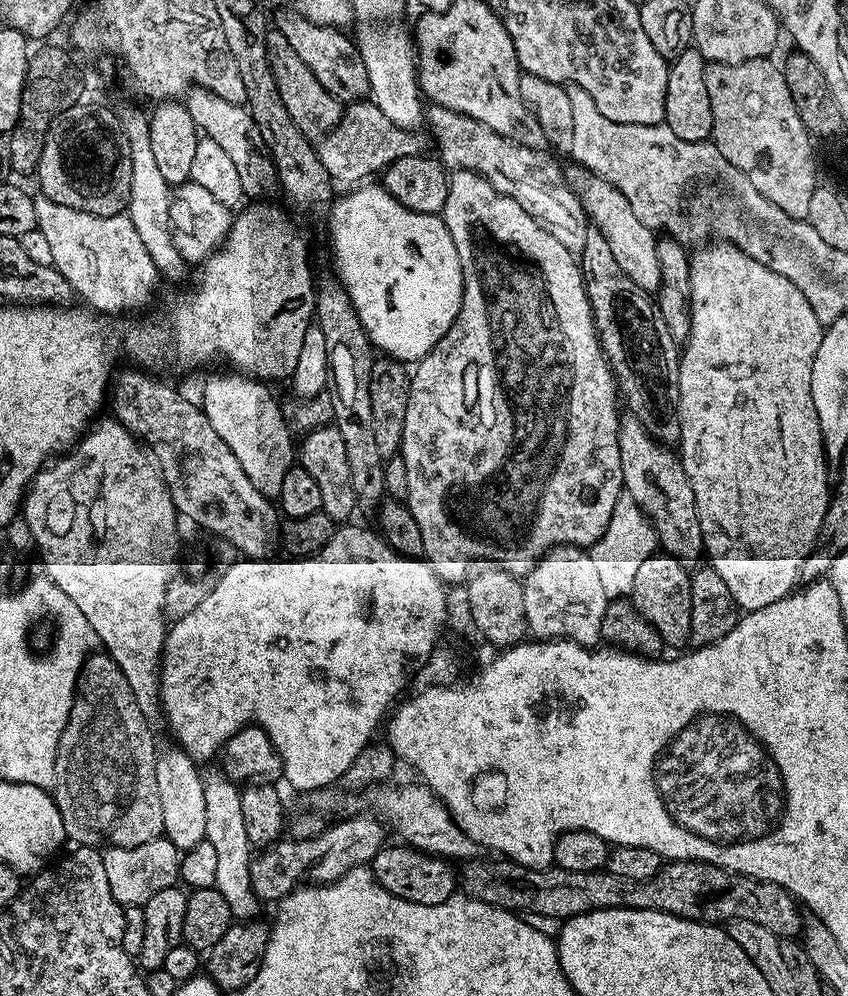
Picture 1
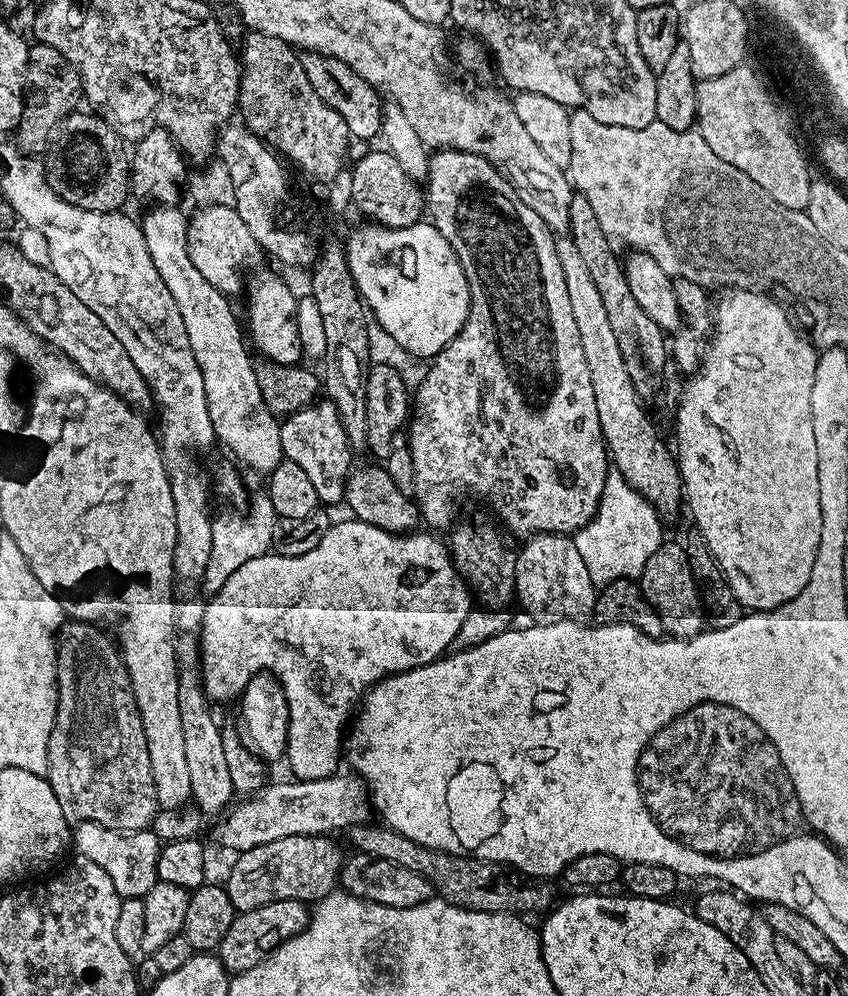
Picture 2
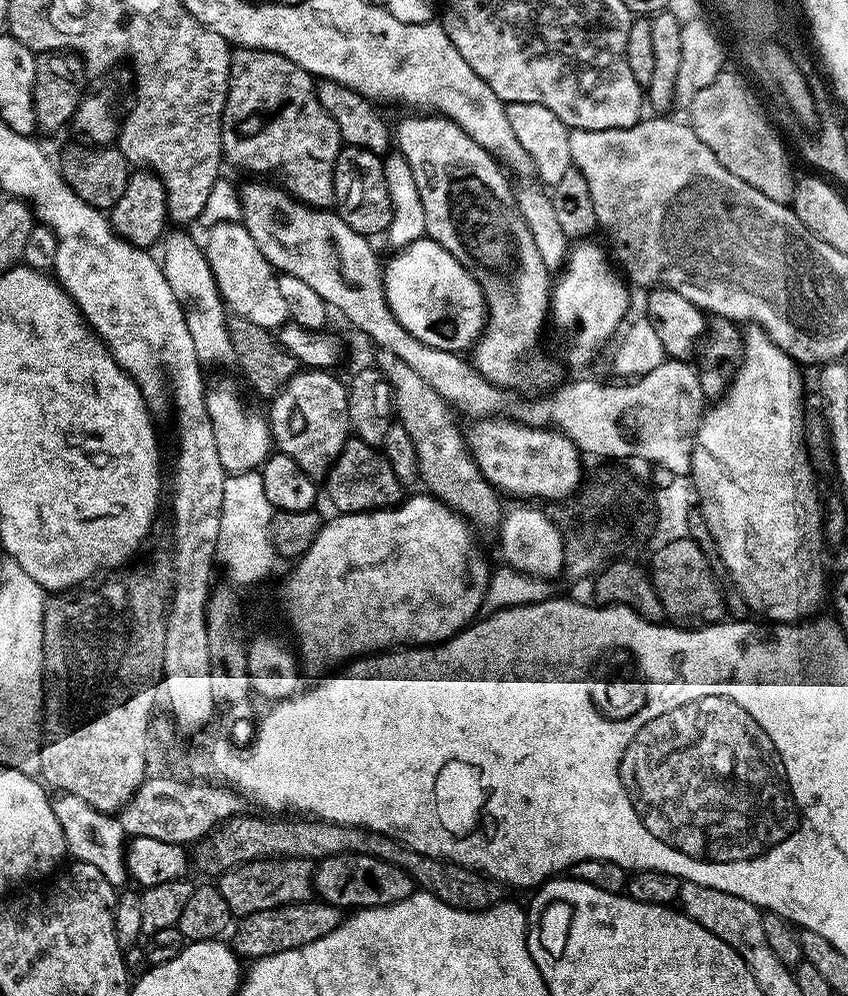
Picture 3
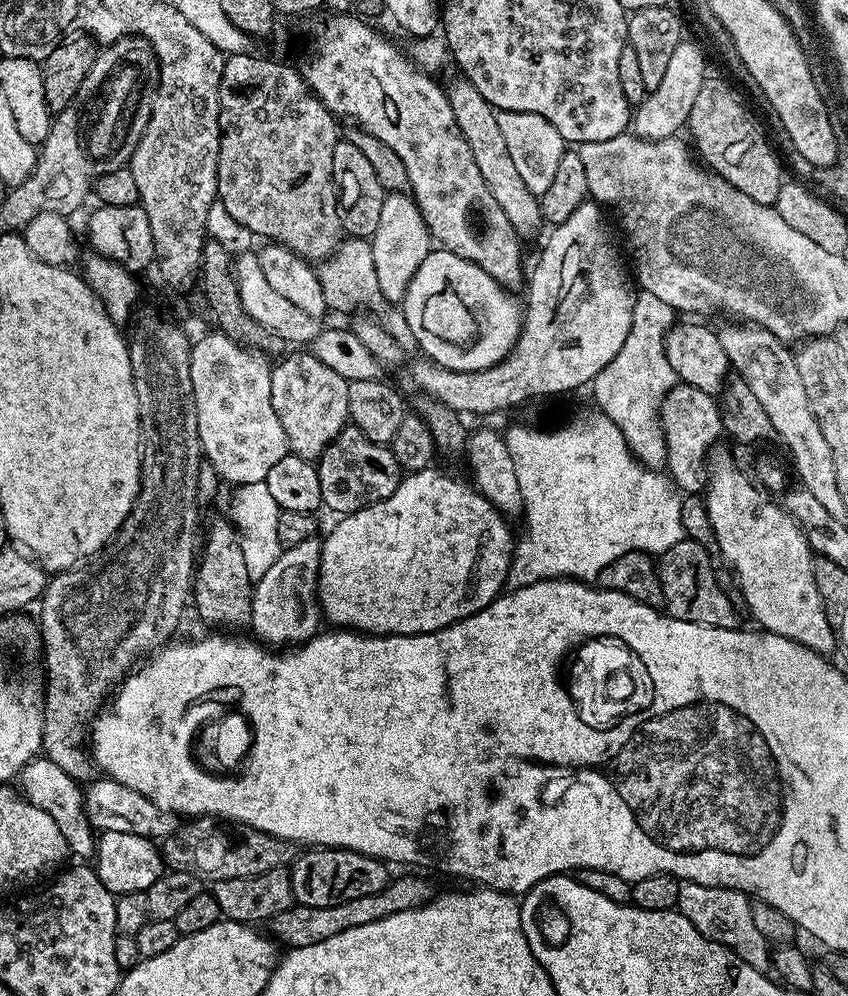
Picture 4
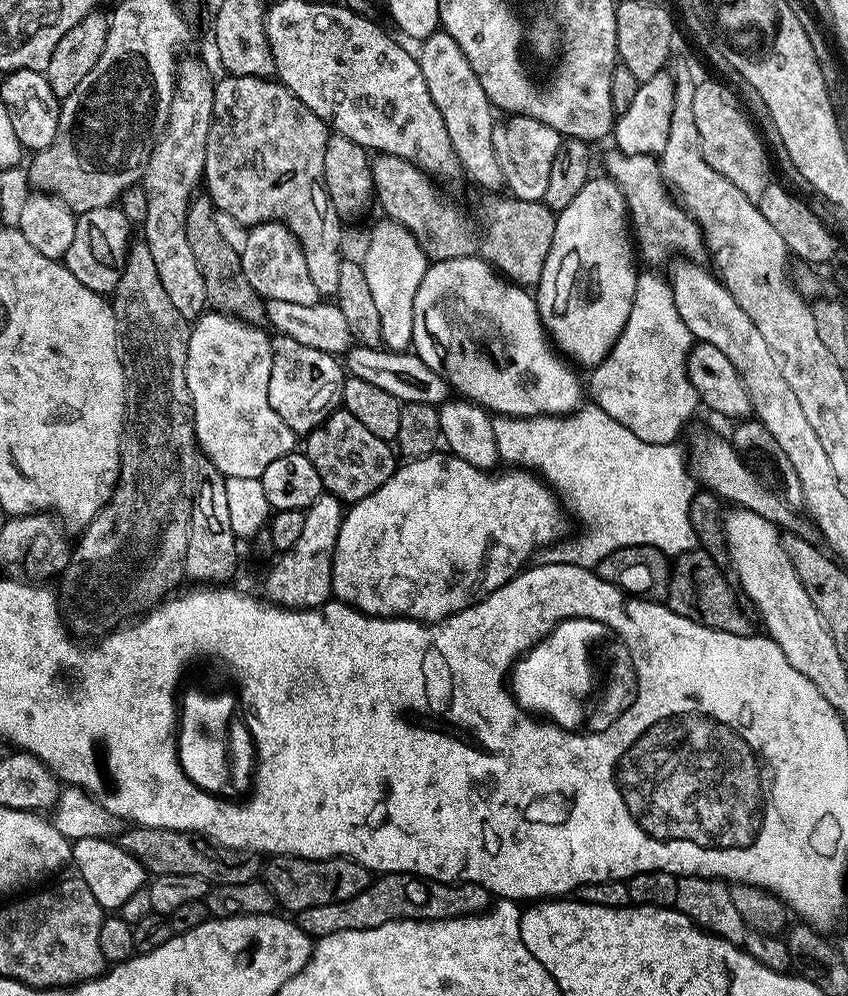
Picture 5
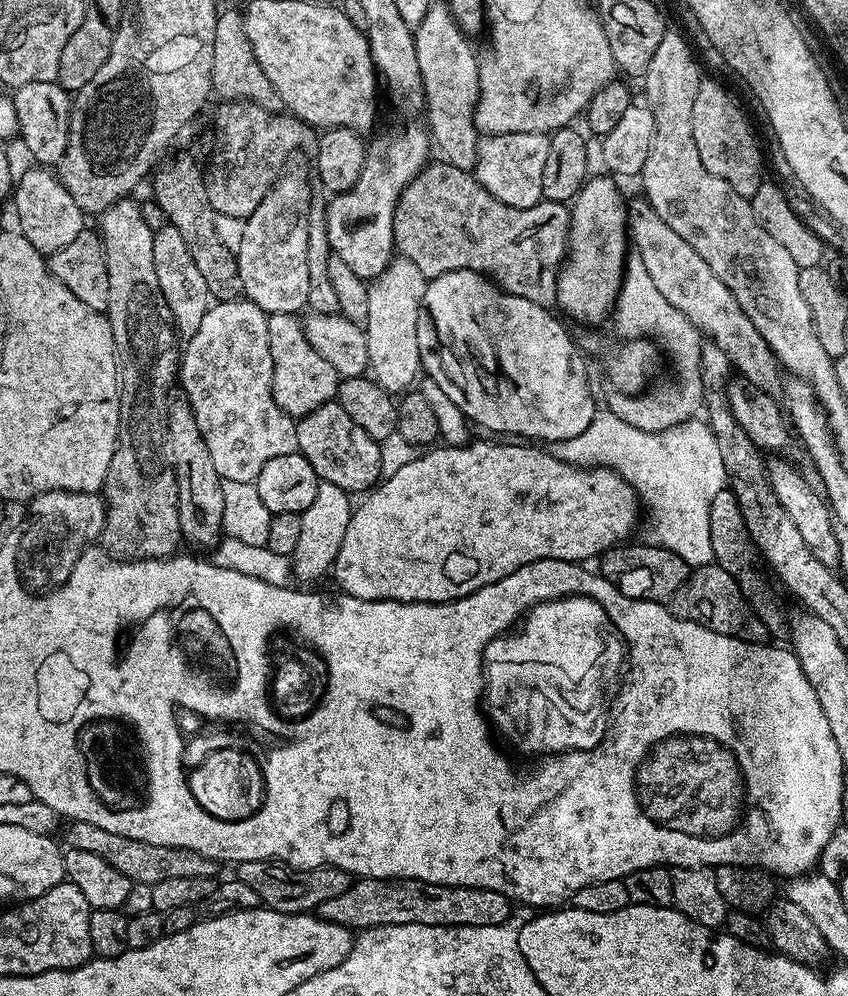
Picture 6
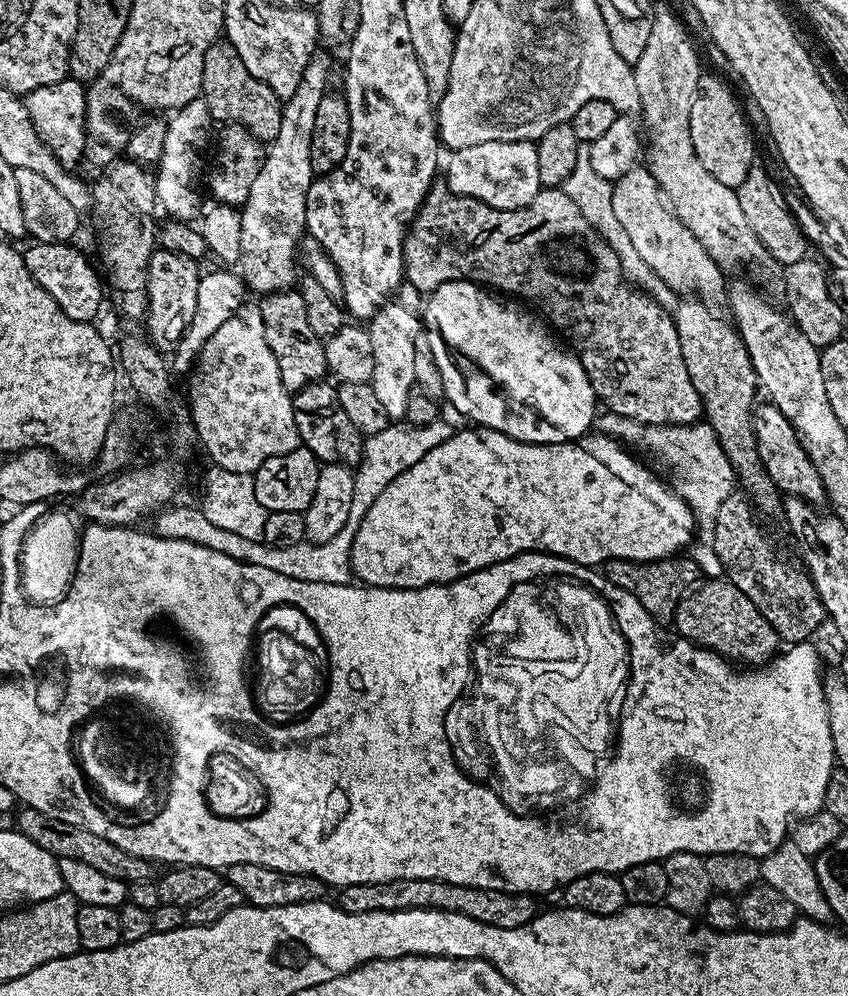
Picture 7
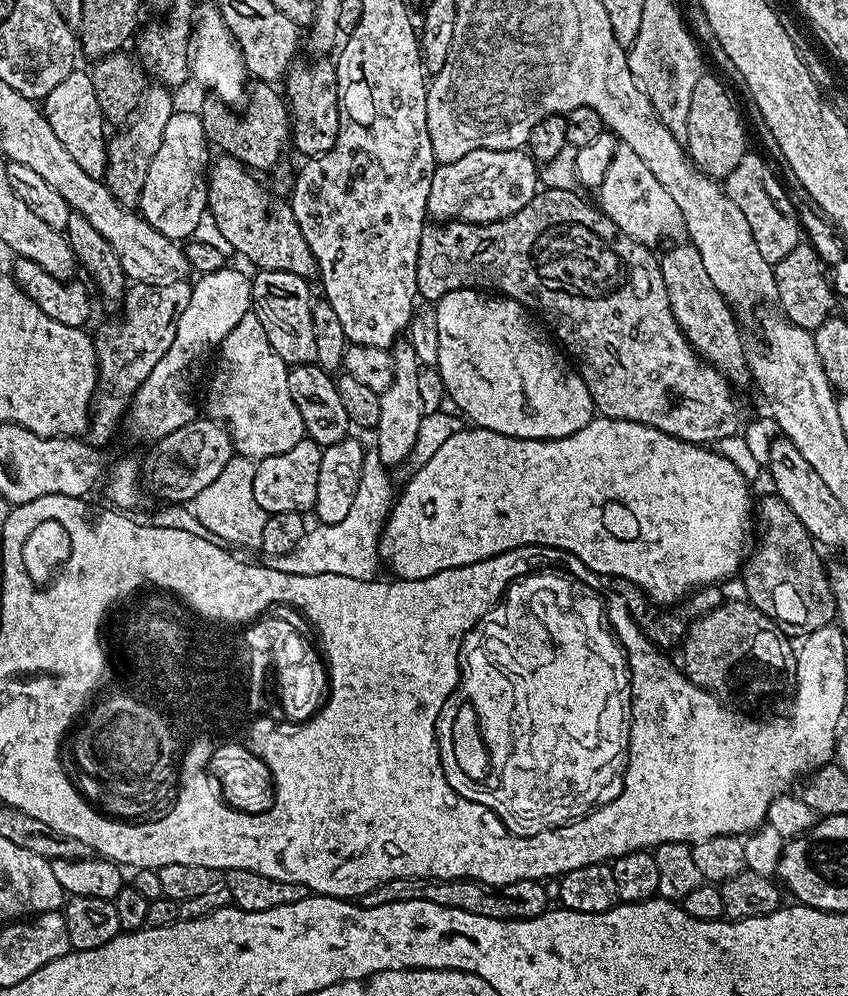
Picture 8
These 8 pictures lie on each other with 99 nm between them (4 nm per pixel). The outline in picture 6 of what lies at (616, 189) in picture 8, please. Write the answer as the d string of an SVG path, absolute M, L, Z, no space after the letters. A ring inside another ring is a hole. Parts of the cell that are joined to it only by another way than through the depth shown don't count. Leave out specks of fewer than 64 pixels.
M637 198L636 201L631 201L630 212L631 243L642 258L642 263L646 265L650 279L665 296L666 302L682 310L682 314L686 314L693 326L700 329L711 343L718 345L728 355L729 365L735 371L737 368L740 371L737 373L743 379L749 380L764 392L777 393L782 386L782 374L778 369L776 356L762 338L762 334L758 334L754 322L746 318L734 294L726 290L722 278L718 278L718 274L714 274L714 270L710 270L710 266L702 262L702 257L694 251L690 242L670 230L670 226L666 226L666 222L662 222L662 218L658 218L658 214L649 209L647 200Z

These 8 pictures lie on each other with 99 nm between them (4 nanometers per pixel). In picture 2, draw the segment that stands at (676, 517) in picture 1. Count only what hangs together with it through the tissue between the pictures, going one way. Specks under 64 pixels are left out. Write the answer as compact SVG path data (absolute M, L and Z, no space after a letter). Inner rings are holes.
M560 234L555 237L558 262L562 262L562 275L566 278L566 291L570 294L570 310L574 310L574 322L578 322L578 338L582 342L582 354L586 354L586 367L590 370L590 378L594 382L594 402L598 402L598 422L602 426L604 444L608 448L611 463L625 476L629 486L653 505L661 517L668 518L682 508L684 483L680 477L680 466L676 462L673 449L656 433L651 420L644 413L645 401L638 394L634 382L630 382L630 373L626 371L626 362L622 362L622 350L618 350L618 338L614 338L614 329L610 326L610 318L606 318L606 306L602 306L602 294L598 294L598 286L594 286L594 278L590 278L590 270L582 254L578 254L578 246L574 246L572 237Z

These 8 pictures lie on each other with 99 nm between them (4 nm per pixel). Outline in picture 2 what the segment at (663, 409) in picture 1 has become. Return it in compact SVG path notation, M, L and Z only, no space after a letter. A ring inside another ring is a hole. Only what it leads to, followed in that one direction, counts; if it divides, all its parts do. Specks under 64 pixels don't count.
M579 194L573 195L570 202L567 235L572 237L574 246L578 246L578 254L582 254L590 270L590 278L594 278L598 294L602 294L602 306L606 306L606 318L610 318L614 338L618 338L618 350L622 350L622 362L626 362L630 382L634 382L641 398L649 398L659 390L664 380L664 367L670 364L670 344L666 333L646 314L646 310L642 310L642 306L638 306L634 294L630 294L621 257L610 246L606 234L602 234L602 226L590 202Z

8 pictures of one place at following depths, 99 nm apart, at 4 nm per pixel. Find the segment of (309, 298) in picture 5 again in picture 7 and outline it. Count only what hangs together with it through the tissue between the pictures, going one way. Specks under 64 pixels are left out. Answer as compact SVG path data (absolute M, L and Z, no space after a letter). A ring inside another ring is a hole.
M319 56L309 60L298 90L284 104L282 126L278 126L275 140L267 145L258 178L250 186L250 198L240 208L242 250L238 272L245 285L259 294L287 292L298 280L298 249L306 235L306 196L314 179L310 142L318 102L326 95L324 87L332 68L330 57Z

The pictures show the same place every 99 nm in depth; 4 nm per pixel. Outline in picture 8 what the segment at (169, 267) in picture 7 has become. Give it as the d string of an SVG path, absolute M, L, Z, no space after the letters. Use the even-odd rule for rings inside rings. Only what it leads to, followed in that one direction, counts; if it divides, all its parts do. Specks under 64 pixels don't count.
M184 278L171 282L133 283L127 289L118 318L105 319L105 324L94 332L98 379L90 413L90 436L97 445L104 446L115 434L116 427L119 424L121 427L128 406L133 403L142 382L146 382L150 370L154 370L162 354L170 350L178 318L182 318L182 310L186 310L191 293L192 284Z

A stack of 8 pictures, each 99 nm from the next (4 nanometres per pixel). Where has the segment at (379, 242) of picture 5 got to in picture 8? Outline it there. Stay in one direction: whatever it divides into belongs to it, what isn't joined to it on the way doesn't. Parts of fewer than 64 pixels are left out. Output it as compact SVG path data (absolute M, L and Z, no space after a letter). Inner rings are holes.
M401 338L390 349L394 362L394 378L386 391L380 393L382 414L378 417L378 426L374 429L376 444L374 450L380 455L380 463L385 466L403 465L414 448L414 438L418 438L418 426L422 426L424 407L418 394L418 374L422 365L415 356L407 339Z

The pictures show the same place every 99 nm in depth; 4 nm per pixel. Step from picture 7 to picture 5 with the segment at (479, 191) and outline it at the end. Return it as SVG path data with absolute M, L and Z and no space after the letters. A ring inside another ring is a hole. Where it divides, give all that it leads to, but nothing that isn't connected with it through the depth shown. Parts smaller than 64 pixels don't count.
M508 114L496 120L494 154L498 154L507 191L515 199L543 201L546 185L550 183L550 165L554 154L558 154L561 139L558 130L546 126L546 122L538 122L538 118Z

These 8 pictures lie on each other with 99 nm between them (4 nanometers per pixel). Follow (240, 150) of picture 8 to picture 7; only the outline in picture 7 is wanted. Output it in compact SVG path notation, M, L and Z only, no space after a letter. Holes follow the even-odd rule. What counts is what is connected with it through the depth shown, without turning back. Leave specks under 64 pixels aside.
M217 42L212 45L210 50L206 50L206 62L202 66L202 86L200 90L206 106L210 106L213 121L220 123L221 120L221 125L245 128L248 133L261 142L275 140L278 134L278 126L282 126L284 104L276 97L274 90L270 90L270 86L266 86L266 82L258 82L258 78L254 78L254 74L250 74L250 70L246 70L246 65L242 63L242 58L238 56L238 50L234 50L232 44Z

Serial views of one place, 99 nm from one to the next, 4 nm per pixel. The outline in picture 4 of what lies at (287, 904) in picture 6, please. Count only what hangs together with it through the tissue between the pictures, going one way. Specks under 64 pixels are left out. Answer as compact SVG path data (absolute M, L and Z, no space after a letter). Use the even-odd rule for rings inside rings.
M313 847L297 855L290 865L288 877L292 887L292 899L302 906L342 906L342 902L354 902L354 898L370 898L378 894L388 884L390 879L389 865L382 860L375 860L361 852L352 852L348 848Z

